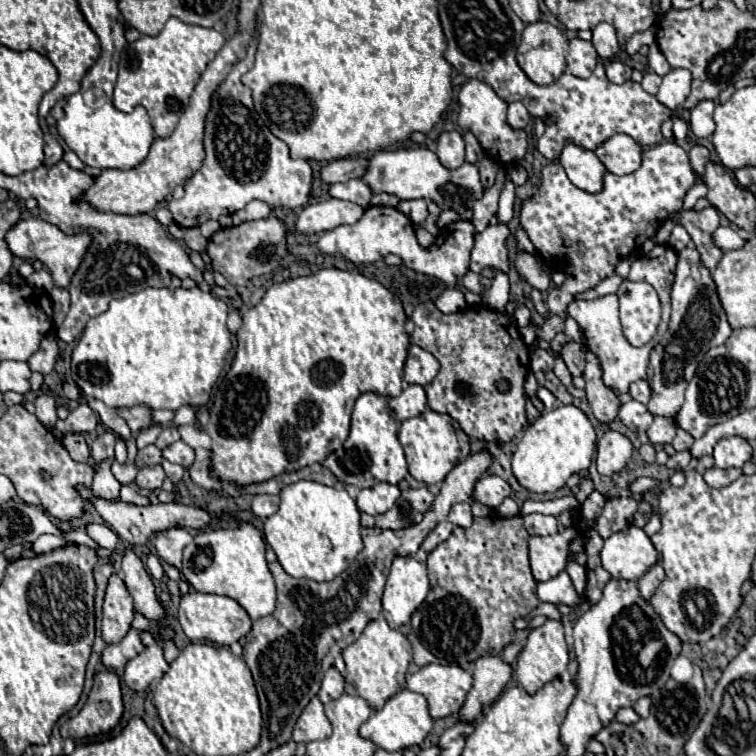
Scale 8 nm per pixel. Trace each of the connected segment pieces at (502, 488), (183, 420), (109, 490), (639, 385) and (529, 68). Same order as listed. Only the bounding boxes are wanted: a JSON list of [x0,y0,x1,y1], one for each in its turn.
[[473,474,511,510],[173,406,197,424],[91,457,119,500],[629,380,651,404],[517,20,569,86]]

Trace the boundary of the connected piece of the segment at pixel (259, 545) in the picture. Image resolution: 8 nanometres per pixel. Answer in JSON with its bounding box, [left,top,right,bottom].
[181,522,275,620]

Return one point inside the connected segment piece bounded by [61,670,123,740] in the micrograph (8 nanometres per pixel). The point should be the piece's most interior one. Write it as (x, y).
(104, 707)

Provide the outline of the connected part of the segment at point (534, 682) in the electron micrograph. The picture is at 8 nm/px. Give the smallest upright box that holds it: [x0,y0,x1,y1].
[515,618,569,692]

